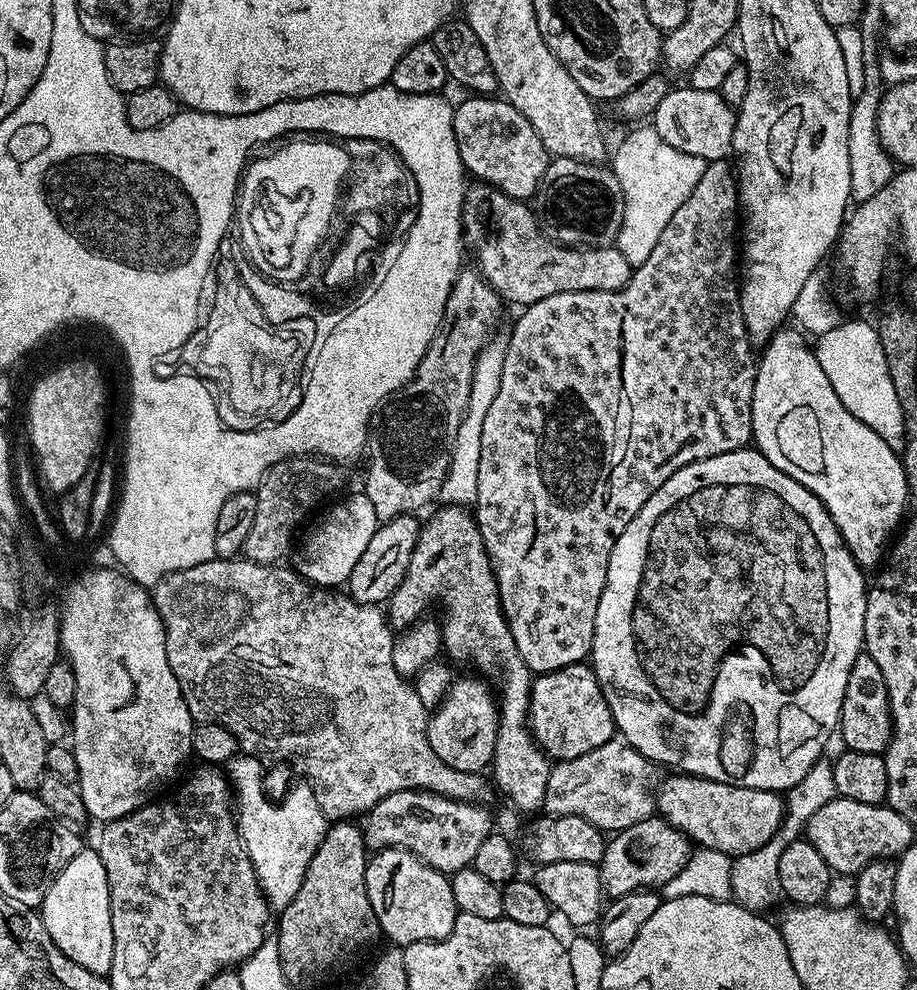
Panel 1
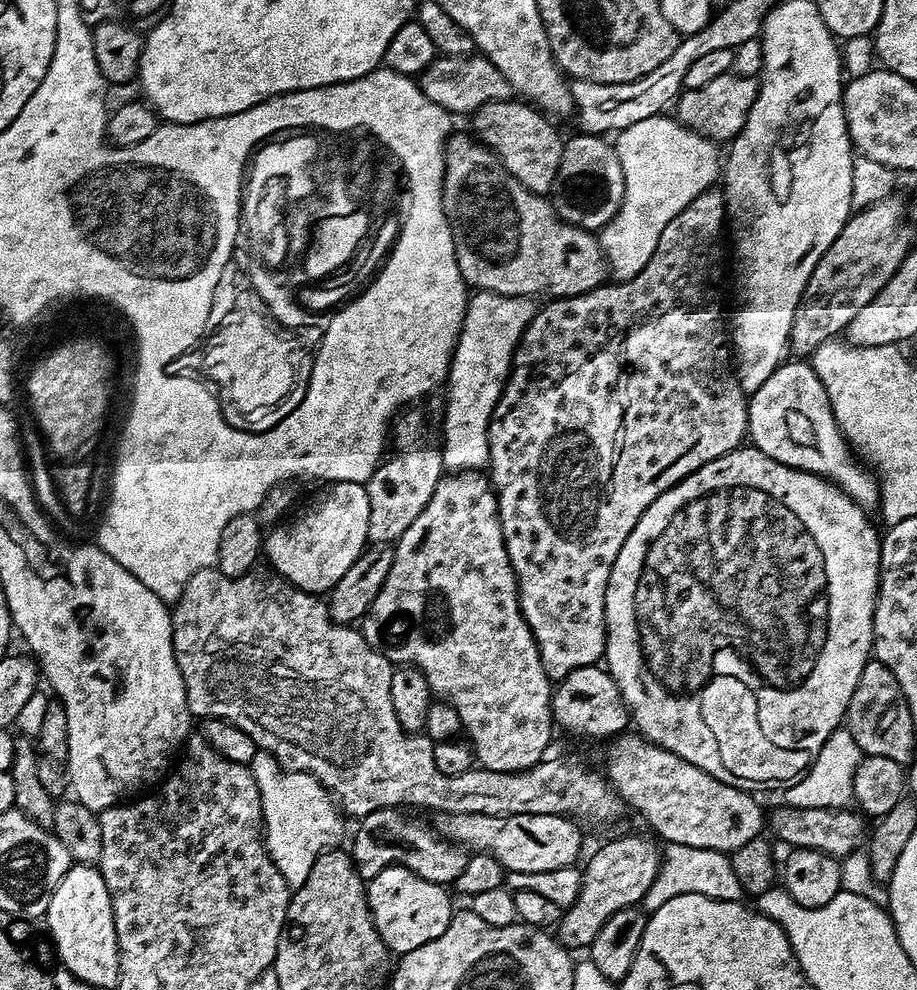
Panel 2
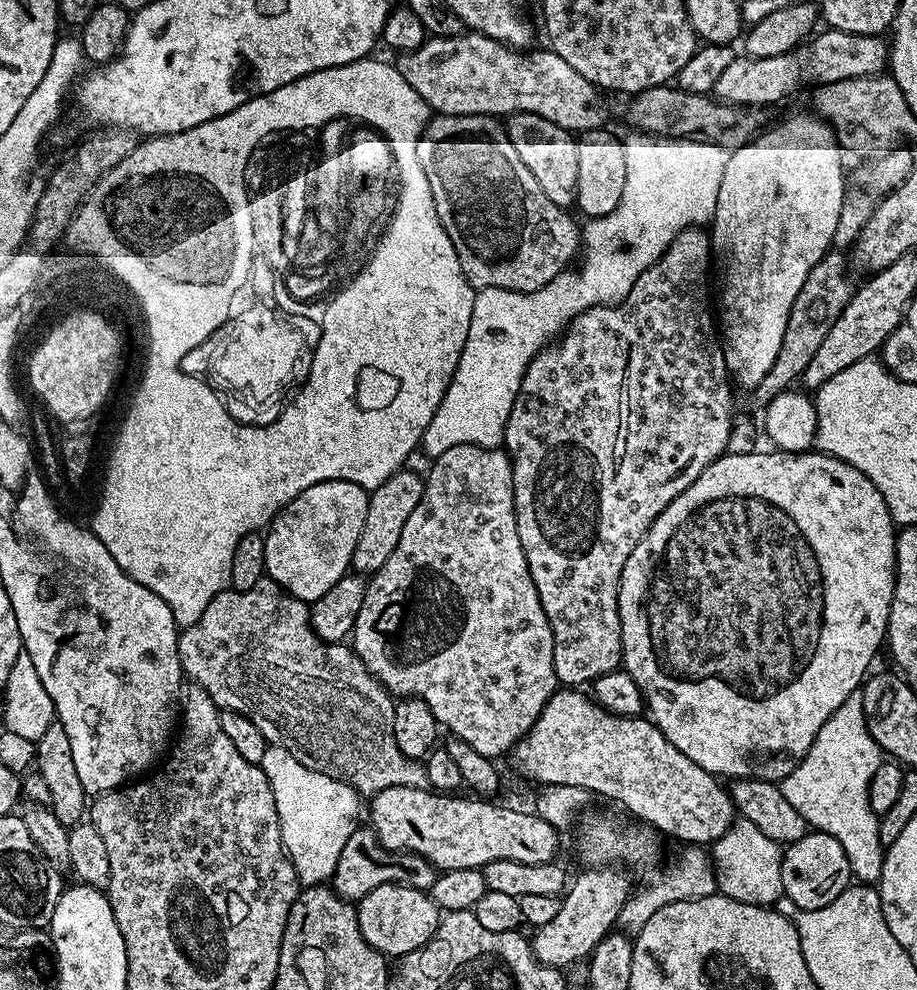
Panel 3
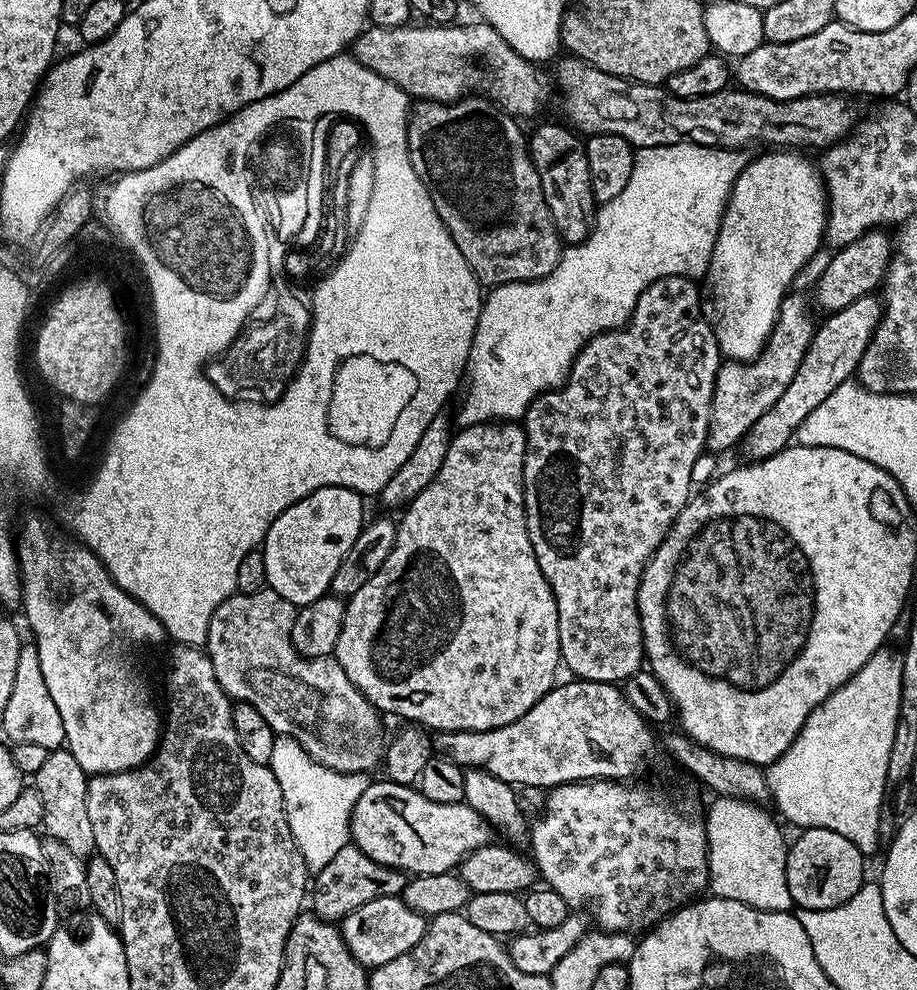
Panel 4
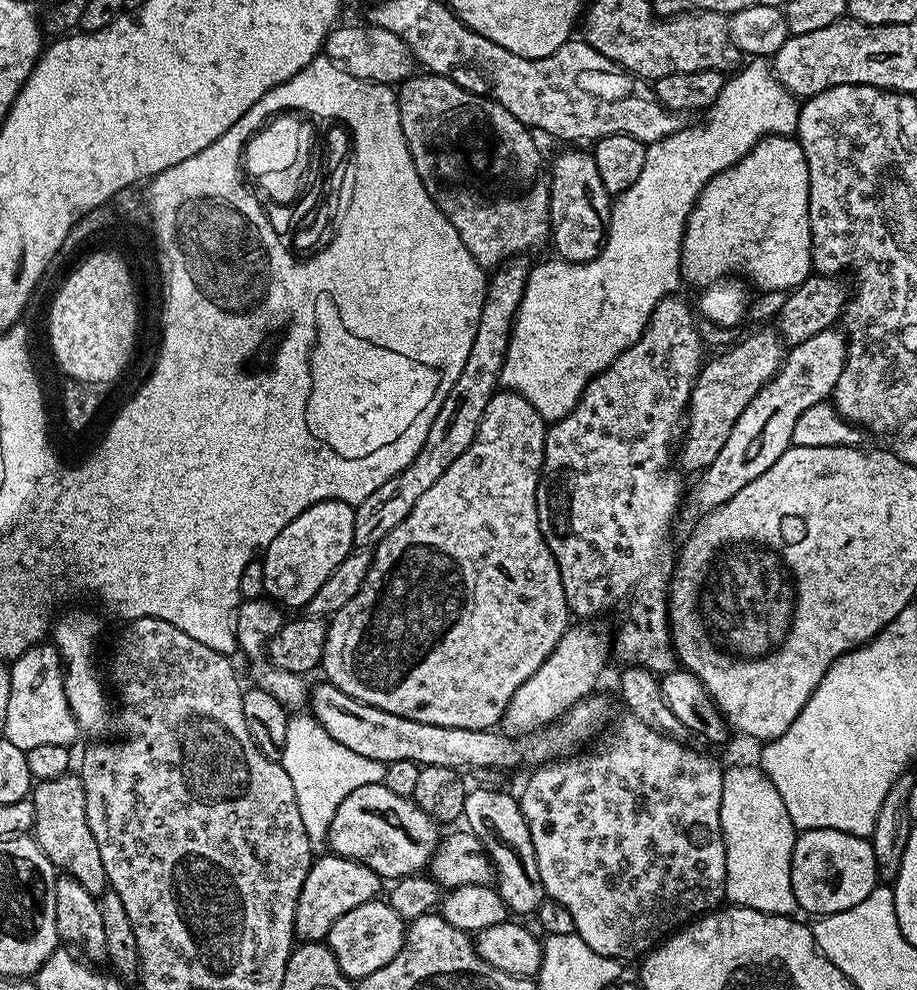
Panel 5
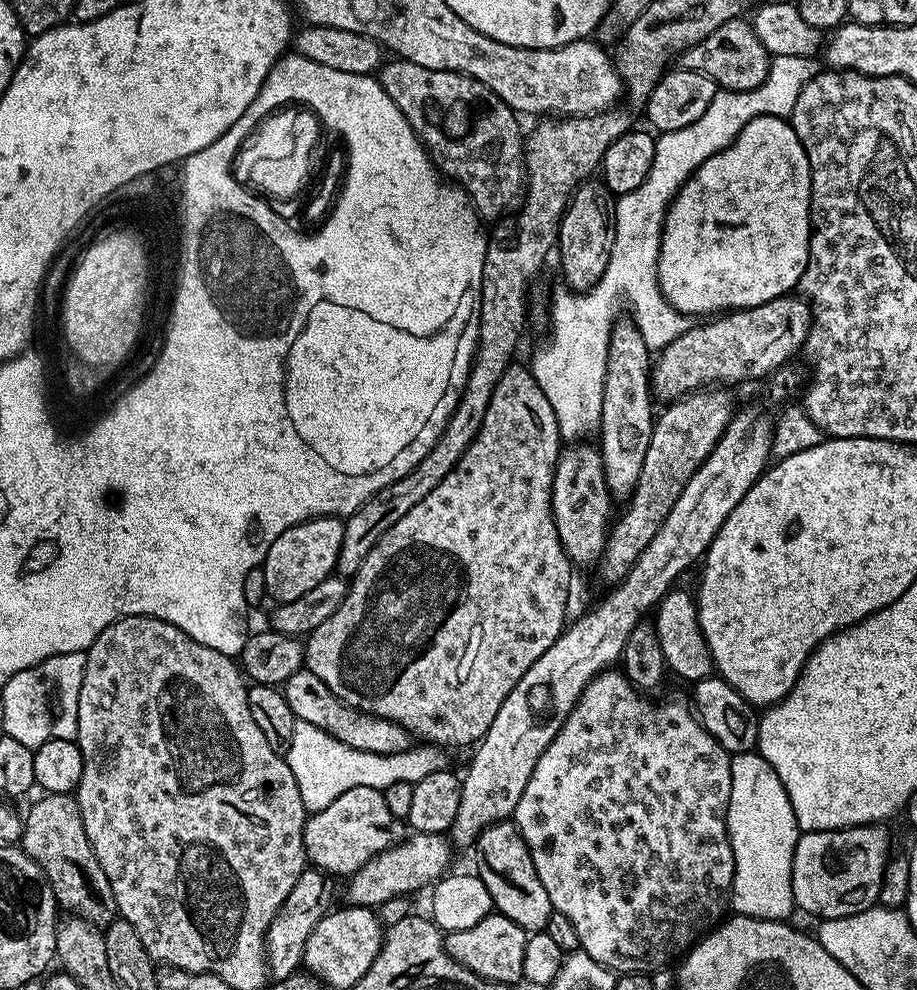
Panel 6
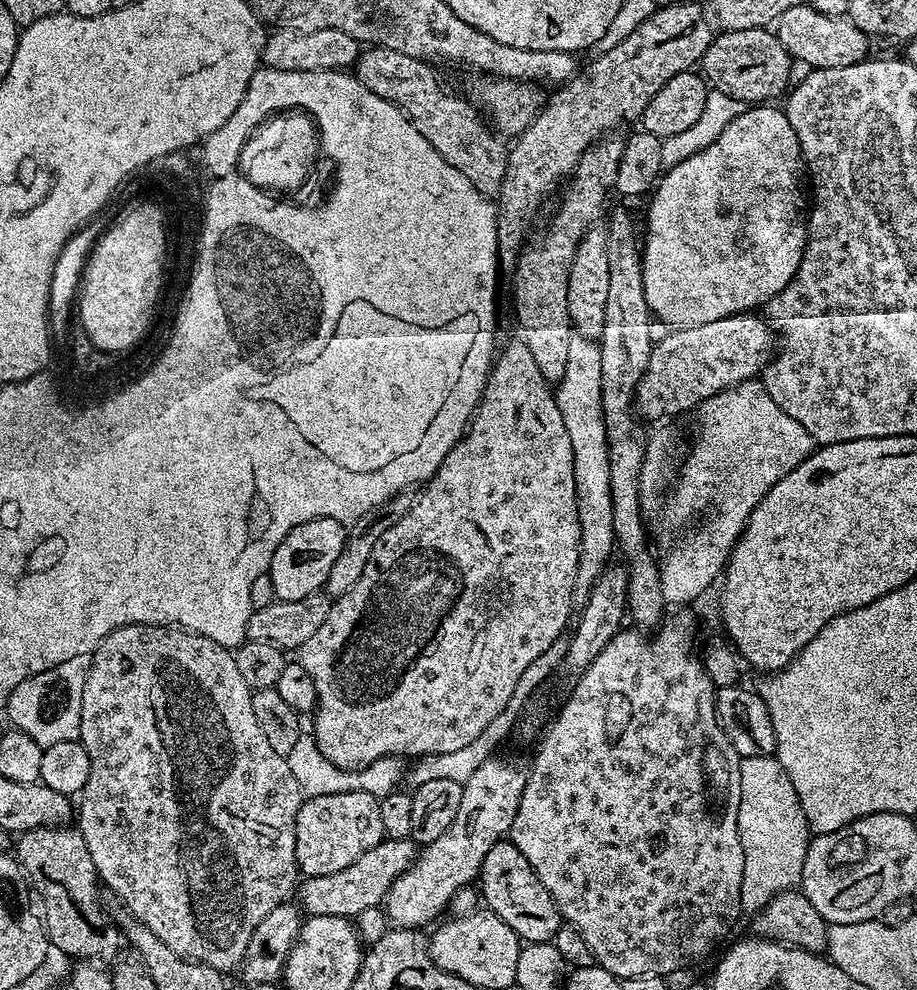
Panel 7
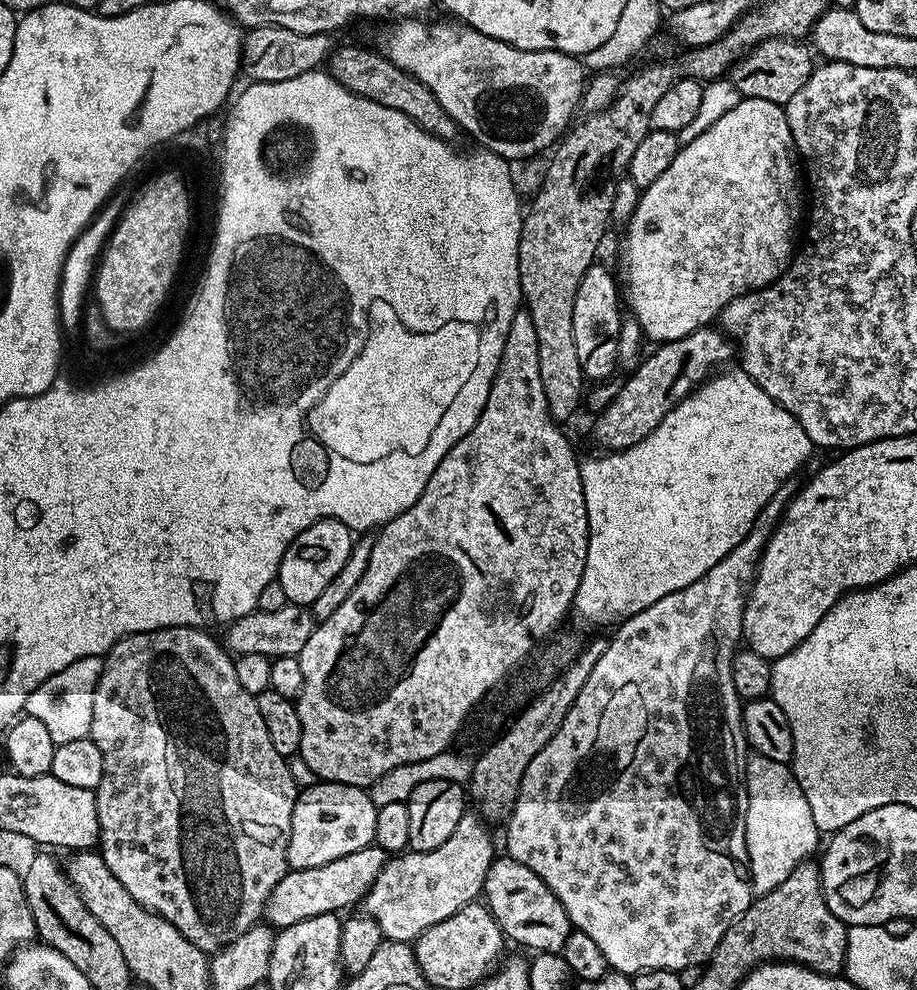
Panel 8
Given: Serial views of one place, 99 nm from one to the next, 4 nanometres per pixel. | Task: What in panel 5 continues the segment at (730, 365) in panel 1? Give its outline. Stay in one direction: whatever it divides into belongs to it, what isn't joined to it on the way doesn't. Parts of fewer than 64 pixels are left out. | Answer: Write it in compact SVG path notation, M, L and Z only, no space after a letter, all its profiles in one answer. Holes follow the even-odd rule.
M673 294L666 297L652 311L652 317L648 319L638 342L630 346L606 370L602 370L586 386L586 390L580 395L579 402L566 414L566 418L557 420L547 425L548 433L544 442L544 457L540 467L540 481L536 491L536 501L538 502L538 526L542 530L542 538L554 554L554 562L558 562L558 574L562 574L562 590L566 594L568 611L573 617L576 616L596 616L599 612L604 612L611 606L612 600L624 600L627 596L632 596L632 605L628 608L628 617L620 624L620 633L614 636L614 648L620 651L620 656L628 666L637 668L648 668L651 672L663 674L665 672L677 671L678 661L676 653L670 643L672 630L666 615L666 580L660 577L660 559L668 552L668 535L672 532L672 519L676 516L676 511L680 508L680 476L679 471L672 472L674 468L674 446L679 445L686 427L686 413L688 403L692 397L692 388L696 384L696 379L700 373L702 365L705 363L704 348L706 340L700 335L697 328L698 320L692 317L694 308L684 300L679 300L679 295ZM612 560L628 560L612 576Z

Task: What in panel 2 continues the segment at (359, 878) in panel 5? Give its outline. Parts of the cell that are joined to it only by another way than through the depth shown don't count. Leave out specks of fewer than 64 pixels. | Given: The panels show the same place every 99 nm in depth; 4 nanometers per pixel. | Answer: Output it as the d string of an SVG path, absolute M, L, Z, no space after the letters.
M399 807L374 810L363 817L352 836L350 855L356 864L358 874L364 881L373 880L379 872L395 864L408 868L418 878L445 886L455 885L458 874L466 870L469 853L461 845L451 843L424 820L407 816Z

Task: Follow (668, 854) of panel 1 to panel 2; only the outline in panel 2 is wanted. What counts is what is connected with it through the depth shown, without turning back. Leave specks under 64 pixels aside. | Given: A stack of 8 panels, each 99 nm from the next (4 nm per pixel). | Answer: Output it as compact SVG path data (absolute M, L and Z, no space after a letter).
M620 836L617 840L608 840L589 858L588 865L583 865L578 898L561 915L558 925L558 939L565 948L587 949L612 915L643 901L646 890L650 890L658 874L662 859L657 841L652 840L644 836Z

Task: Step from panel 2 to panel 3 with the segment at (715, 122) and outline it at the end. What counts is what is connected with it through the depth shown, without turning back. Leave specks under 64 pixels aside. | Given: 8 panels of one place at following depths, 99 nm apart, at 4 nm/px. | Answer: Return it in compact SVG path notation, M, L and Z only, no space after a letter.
M824 30L824 33L813 35L811 39L800 45L799 48L795 48L793 52L787 52L786 54L778 54L774 58L754 58L753 56L745 56L743 54L737 55L734 62L730 62L730 66L723 72L718 78L718 84L714 89L714 96L717 100L722 100L726 104L738 104L741 108L758 108L763 109L764 104L776 104L779 100L787 98L791 92L796 91L802 87L803 84L807 86L819 86L821 84L829 84L830 82L838 82L839 80L845 80L846 78L862 78L863 76L878 76L881 75L888 68L888 53L890 51L890 44L887 39L880 36L863 36L862 34L850 34L849 32L837 32L835 30Z

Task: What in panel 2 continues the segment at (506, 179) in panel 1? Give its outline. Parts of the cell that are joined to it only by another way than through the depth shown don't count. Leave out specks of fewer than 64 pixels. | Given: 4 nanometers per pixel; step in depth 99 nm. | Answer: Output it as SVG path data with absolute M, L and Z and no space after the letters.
M509 98L507 100L486 102L486 106L482 106L477 112L471 113L470 120L472 120L473 128L471 128L471 131L476 139L481 144L485 144L499 158L500 165L514 178L518 178L518 182L522 182L522 186L526 186L531 192L551 193L552 183L558 174L558 166L562 162L565 137L560 136L559 130L552 125L555 123L545 113L523 99Z

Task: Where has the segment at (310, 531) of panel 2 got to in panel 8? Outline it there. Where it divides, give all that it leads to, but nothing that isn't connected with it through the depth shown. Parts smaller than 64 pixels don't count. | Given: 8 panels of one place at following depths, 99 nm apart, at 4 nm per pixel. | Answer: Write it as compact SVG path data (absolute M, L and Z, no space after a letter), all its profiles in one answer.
M319 520L314 522L286 550L286 554L280 563L280 575L278 577L282 590L286 590L286 598L289 604L303 604L310 606L326 590L326 586L342 570L346 558L350 558L350 550L354 543L354 533L342 522L337 520Z

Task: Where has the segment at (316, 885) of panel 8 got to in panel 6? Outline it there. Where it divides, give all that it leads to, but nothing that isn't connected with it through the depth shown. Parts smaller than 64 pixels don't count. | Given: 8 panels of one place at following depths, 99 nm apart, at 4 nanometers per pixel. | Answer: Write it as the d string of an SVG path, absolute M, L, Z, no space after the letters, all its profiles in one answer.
M417 832L395 844L393 848L387 848L382 854L370 858L366 866L362 866L351 876L347 877L348 900L353 908L377 909L382 902L389 898L399 896L411 897L412 892L420 892L424 887L436 884L443 879L452 867L453 845L447 835L438 832Z

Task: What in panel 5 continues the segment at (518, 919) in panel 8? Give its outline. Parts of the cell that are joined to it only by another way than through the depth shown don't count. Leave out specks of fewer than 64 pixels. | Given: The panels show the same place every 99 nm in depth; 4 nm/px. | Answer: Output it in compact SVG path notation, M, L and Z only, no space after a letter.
M476 788L467 793L464 798L464 814L462 817L467 831L476 835L478 842L486 850L486 854L492 860L494 869L494 887L500 893L502 902L508 908L509 913L526 912L535 913L540 903L546 899L546 893L542 886L542 878L538 874L538 862L534 854L534 842L530 838L530 826L526 826L526 818L520 809L520 801L515 795L508 792L499 792L496 788Z

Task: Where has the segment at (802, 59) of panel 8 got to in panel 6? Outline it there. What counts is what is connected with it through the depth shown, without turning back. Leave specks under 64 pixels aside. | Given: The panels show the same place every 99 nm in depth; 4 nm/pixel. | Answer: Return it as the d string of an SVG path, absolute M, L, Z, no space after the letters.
M737 18L730 22L722 22L722 26L714 30L714 34L680 53L678 64L679 67L706 74L721 89L741 92L762 86L772 61L766 46L758 42L758 34L752 29L751 23L747 19Z

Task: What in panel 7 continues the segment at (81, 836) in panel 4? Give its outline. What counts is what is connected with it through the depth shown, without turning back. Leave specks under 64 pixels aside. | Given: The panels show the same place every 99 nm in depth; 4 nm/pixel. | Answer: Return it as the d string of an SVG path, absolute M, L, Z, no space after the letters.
M68 827L31 828L28 832L19 833L14 844L14 856L24 869L35 895L44 899L42 919L48 943L58 946L71 958L108 962L120 950L122 936L116 933L111 918L104 913L96 897L98 877L90 850L86 850L86 842L79 831Z

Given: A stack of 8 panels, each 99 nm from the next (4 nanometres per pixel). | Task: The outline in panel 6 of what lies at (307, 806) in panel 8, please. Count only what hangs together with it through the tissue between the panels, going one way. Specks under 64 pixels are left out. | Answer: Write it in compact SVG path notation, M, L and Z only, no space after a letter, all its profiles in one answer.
M354 786L342 798L334 798L326 810L311 813L304 821L304 854L313 869L333 877L347 878L370 858L382 854L405 839L405 825L386 806L386 798L379 788Z

